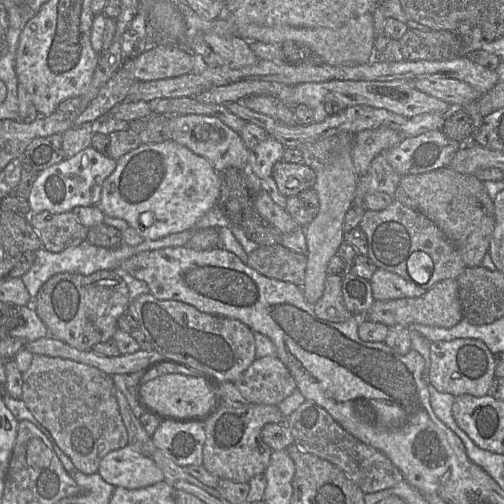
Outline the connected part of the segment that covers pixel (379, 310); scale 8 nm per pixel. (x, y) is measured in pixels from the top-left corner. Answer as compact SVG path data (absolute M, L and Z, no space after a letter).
M445 279L434 284L420 297L401 298L387 301L374 301L365 317L380 322L387 327L401 324L423 324L442 328L451 328L462 320L456 279Z

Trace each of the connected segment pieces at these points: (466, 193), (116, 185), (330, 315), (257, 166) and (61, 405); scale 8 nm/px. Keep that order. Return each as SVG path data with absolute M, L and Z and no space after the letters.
M443 167L400 178L393 199L429 218L443 232L461 256L465 266L481 266L495 227L495 210L483 182L475 175Z
M174 140L141 144L117 160L116 168L103 184L98 207L104 215L125 220L145 240L157 240L170 234L191 229L193 225L217 204L220 194L220 176L211 163Z
M337 274L327 275L323 294L313 306L319 318L340 323L352 316L343 303L341 280L342 278Z
M269 136L249 151L247 168L260 179L272 176L274 164L283 160L284 149L279 141Z
M34 355L30 367L23 373L21 400L47 428L75 469L84 474L96 473L106 454L128 444L112 376L96 367L71 359Z

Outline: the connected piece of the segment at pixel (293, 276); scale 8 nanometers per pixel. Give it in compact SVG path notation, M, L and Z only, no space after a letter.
M282 244L259 246L248 254L247 265L258 273L302 287L305 279L307 258Z

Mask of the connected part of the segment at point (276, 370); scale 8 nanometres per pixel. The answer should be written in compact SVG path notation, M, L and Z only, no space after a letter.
M278 356L255 359L234 384L249 404L276 406L297 388Z

